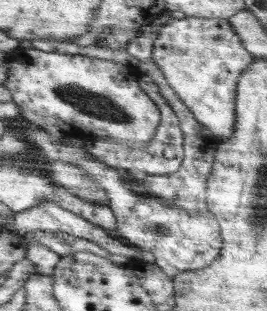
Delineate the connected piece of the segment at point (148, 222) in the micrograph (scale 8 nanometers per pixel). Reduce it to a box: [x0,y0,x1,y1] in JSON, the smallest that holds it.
[28,124,222,279]

